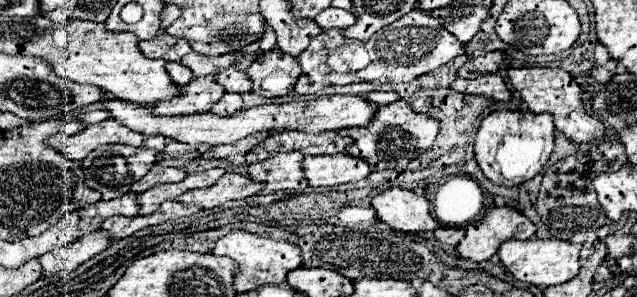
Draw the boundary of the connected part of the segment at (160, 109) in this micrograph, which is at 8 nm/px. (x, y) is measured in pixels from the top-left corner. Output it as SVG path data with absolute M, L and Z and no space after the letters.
M214 75L198 77L182 89L182 93L172 101L162 101L150 107L156 117L174 117L174 115L194 115L206 113L222 97L224 89L214 81Z

